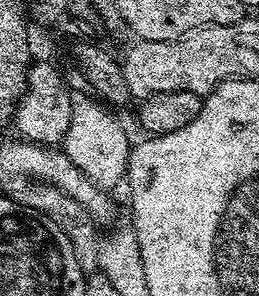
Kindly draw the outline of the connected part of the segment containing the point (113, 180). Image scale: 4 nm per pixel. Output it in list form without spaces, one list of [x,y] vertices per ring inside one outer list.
[[[74,91],[71,95],[71,126],[63,141],[65,156],[71,158],[91,183],[102,190],[110,190],[120,180],[122,183],[131,165],[131,139],[124,126],[108,111],[112,112],[88,91]]]

